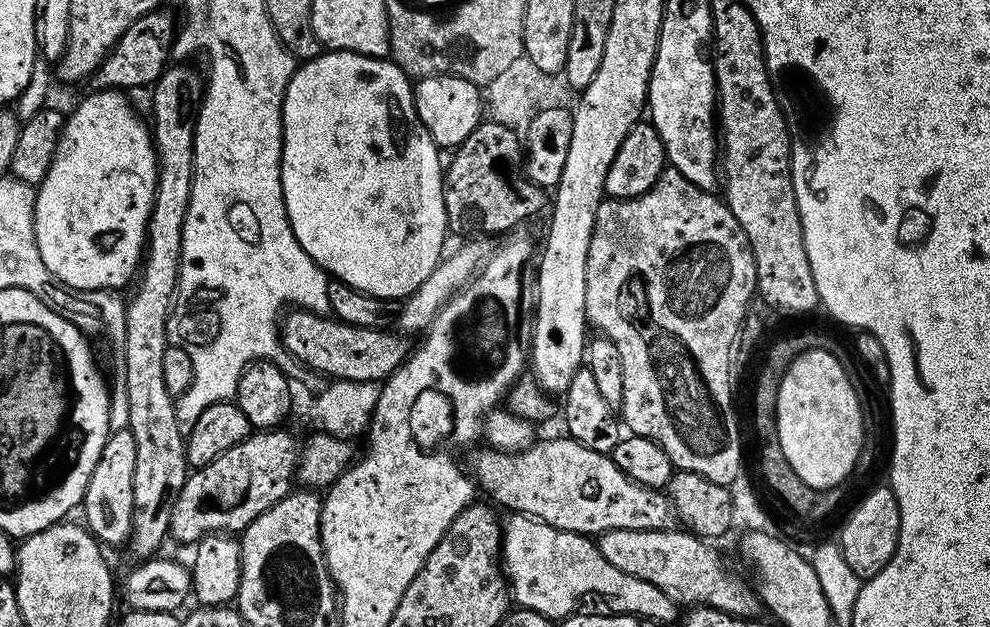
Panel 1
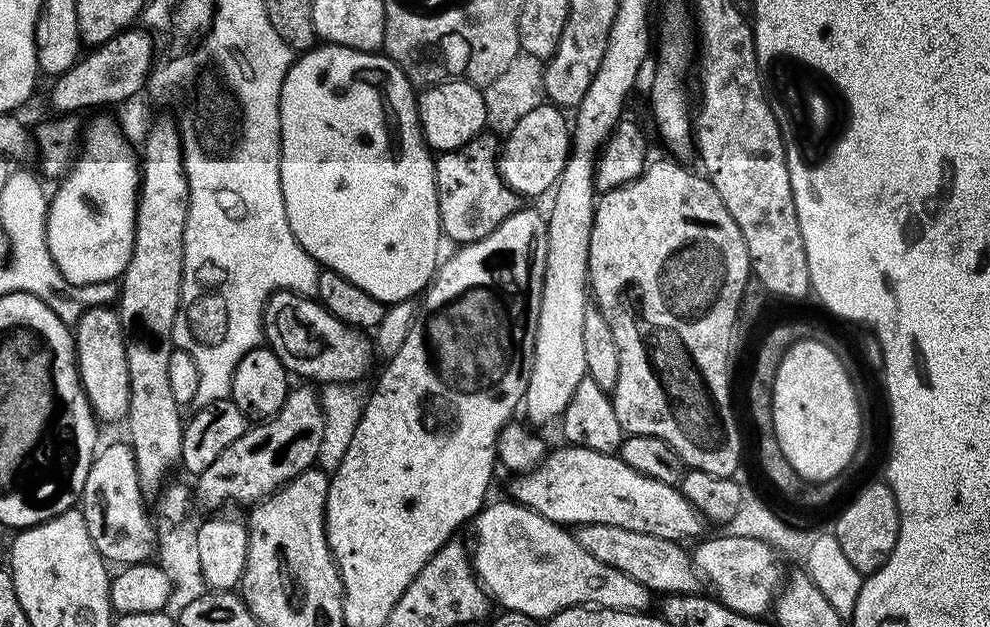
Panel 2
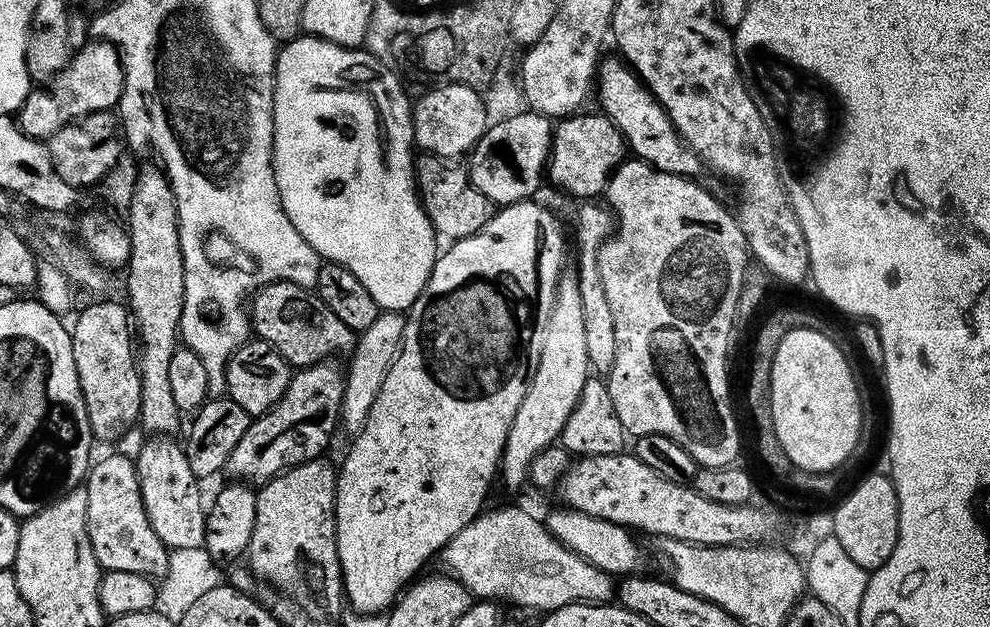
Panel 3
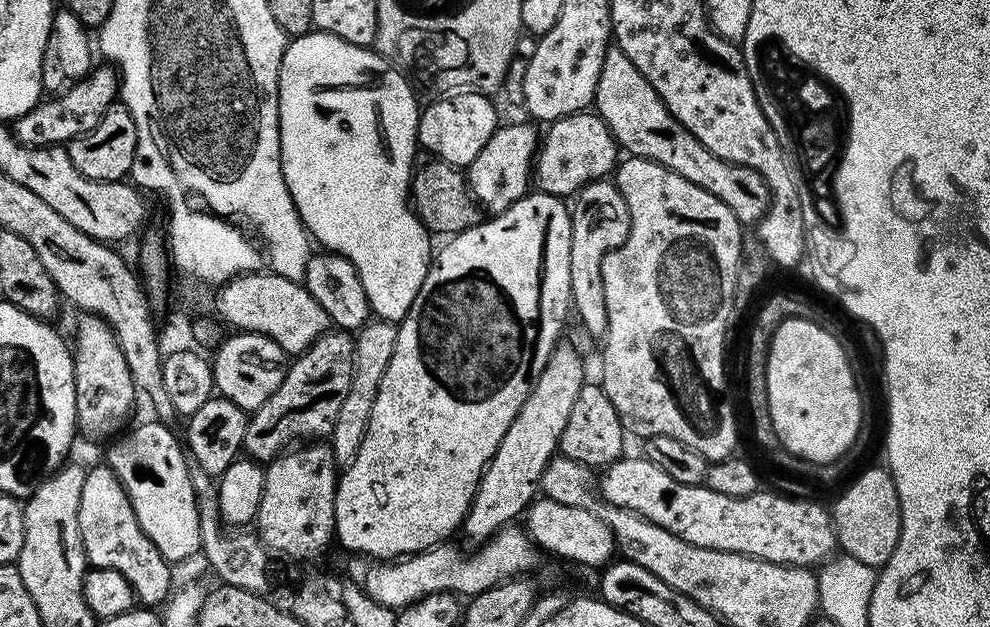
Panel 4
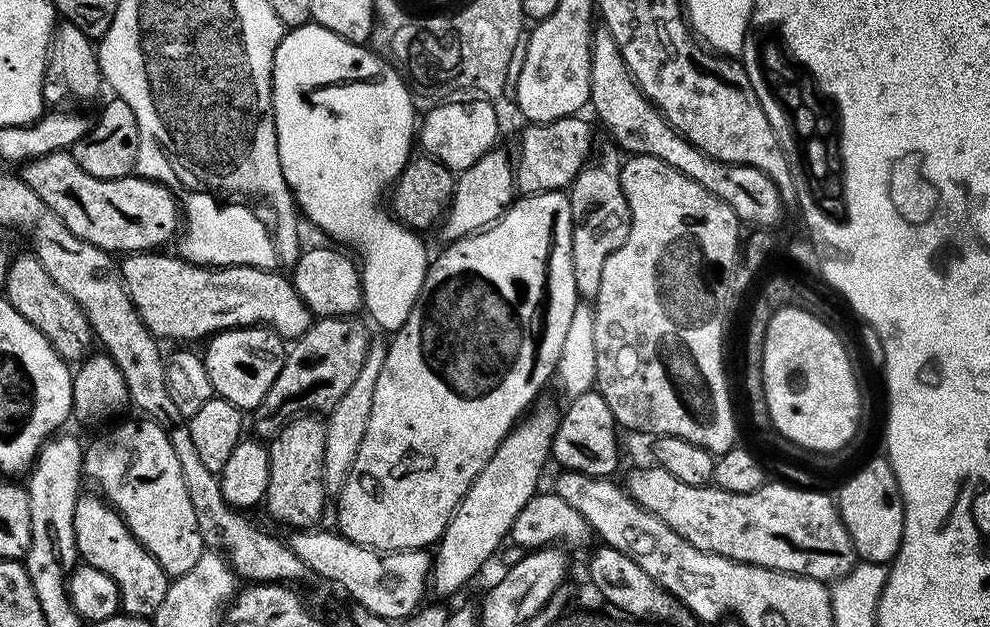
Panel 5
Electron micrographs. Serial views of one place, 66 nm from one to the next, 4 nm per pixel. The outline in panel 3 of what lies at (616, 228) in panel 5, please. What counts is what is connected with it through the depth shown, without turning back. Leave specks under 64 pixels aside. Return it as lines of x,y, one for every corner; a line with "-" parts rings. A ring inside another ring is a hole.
584,202
576,212
576,265
574,271
578,278
578,295
582,298
582,323
584,323
586,333
586,358
597,373
607,373
614,362
614,354
617,350
617,342
614,339
614,318
610,311
610,302
606,299
606,290
602,290
602,276
598,274
598,262
596,256
600,252
600,247
605,240
612,235
616,227
616,218
607,203
592,204
596,202

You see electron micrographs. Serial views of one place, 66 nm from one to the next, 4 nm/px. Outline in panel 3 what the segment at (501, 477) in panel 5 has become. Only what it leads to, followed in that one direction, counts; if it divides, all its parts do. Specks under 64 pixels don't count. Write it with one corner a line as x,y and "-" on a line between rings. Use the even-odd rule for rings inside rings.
564,270
556,282
556,300
550,310
550,318
546,322
546,334
542,334
542,354
538,358
538,370
532,372
532,381
526,390
526,398
522,398
522,406
518,406
518,414
514,414
514,422
510,434
504,443
504,455
500,457
499,475
510,487
516,488
523,480
527,481
534,458
542,450
553,447
560,439
560,431
566,426
566,418
570,418
570,410
578,402
582,394
582,386
590,379
590,365
586,358
586,333
582,323
582,298
578,295
578,278
575,271

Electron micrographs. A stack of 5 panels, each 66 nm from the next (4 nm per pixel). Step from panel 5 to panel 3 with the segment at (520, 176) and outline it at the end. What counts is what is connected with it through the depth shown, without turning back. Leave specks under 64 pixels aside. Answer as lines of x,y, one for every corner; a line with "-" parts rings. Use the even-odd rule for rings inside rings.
577,115
565,130
564,137
561,140
559,137
554,148
554,168
556,164
556,180
566,191
584,196
580,198
592,198
595,192
603,193
607,189
609,176
624,163
630,149
623,133
607,116
584,115

